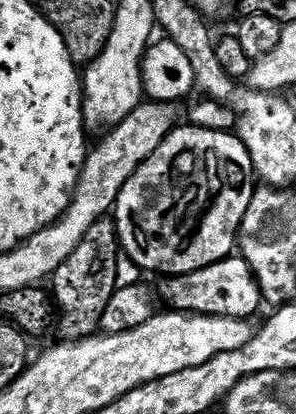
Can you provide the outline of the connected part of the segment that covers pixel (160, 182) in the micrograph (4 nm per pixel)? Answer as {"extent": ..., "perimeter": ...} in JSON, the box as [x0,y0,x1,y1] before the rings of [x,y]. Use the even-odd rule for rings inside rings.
{"extent":[113,126,256,277],"perimeter":[[[176,126],[116,199],[113,218],[122,254],[162,277],[188,275],[221,262],[236,250],[239,226],[256,190],[253,161],[238,135]]]}

